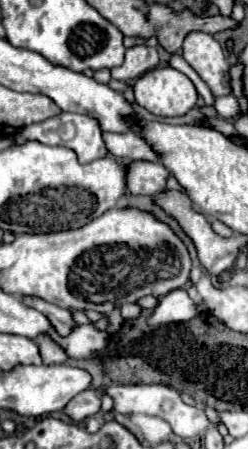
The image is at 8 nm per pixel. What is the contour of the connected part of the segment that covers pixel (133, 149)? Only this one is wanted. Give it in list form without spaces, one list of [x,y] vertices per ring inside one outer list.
[[[105,131],[103,135],[105,135],[107,151],[117,159],[157,161],[157,153],[149,147],[149,143],[145,143],[133,131],[127,131],[127,133],[109,133],[109,131]]]

